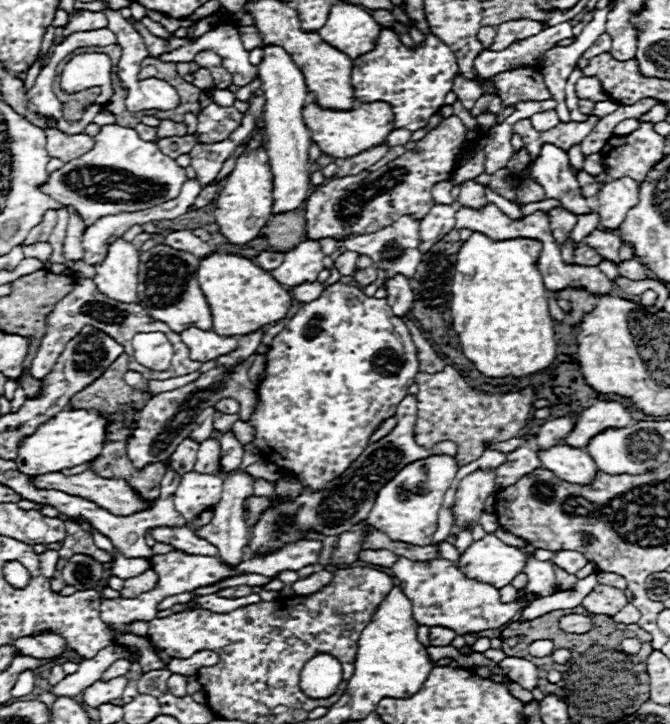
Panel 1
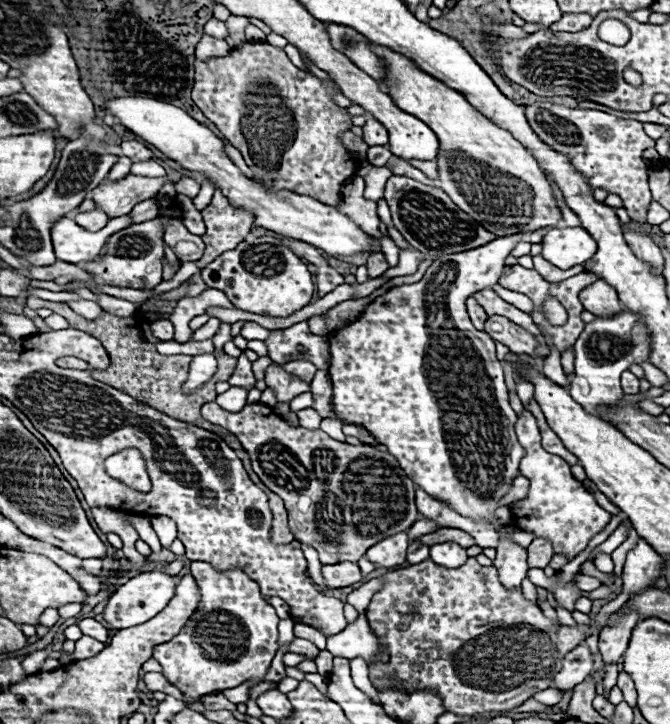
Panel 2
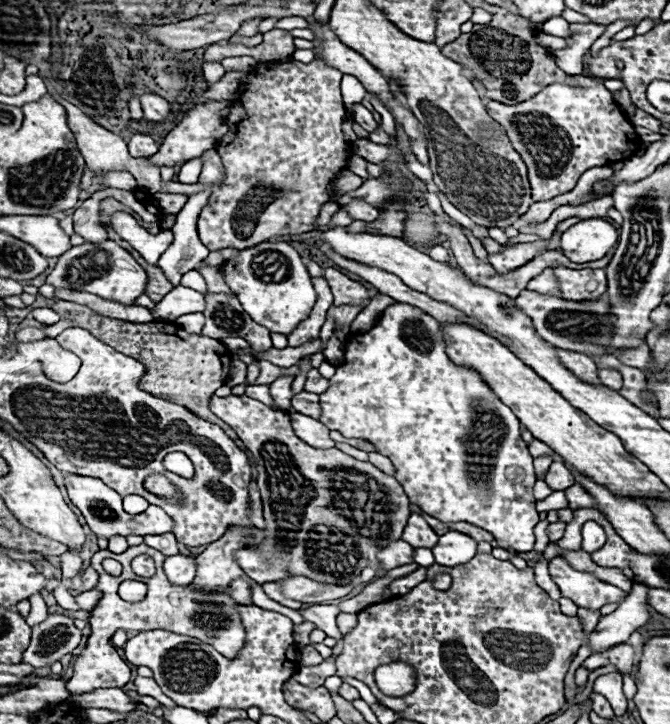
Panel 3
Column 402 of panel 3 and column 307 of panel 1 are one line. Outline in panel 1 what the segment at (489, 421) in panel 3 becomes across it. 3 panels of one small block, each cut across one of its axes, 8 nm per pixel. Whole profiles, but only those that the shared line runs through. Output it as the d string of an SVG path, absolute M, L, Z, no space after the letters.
M336 282L336 284L328 286L318 300L304 304L292 318L288 318L284 330L272 340L272 346L266 354L266 374L264 374L262 382L258 384L258 404L248 420L248 424L254 426L254 430L256 430L252 444L260 450L260 454L266 462L272 462L282 470L288 470L290 474L296 476L296 480L302 486L308 486L312 492L316 492L316 490L324 488L328 484L328 480L342 476L342 472L346 472L346 468L350 468L350 464L362 454L362 450L368 446L368 440L378 430L378 426L386 418L396 414L398 404L402 402L402 398L406 398L408 388L414 384L414 378L418 372L420 370L418 370L418 360L416 360L416 346L410 338L410 332L408 332L406 324L392 314L386 298L382 298L382 300L370 298L356 286Z

